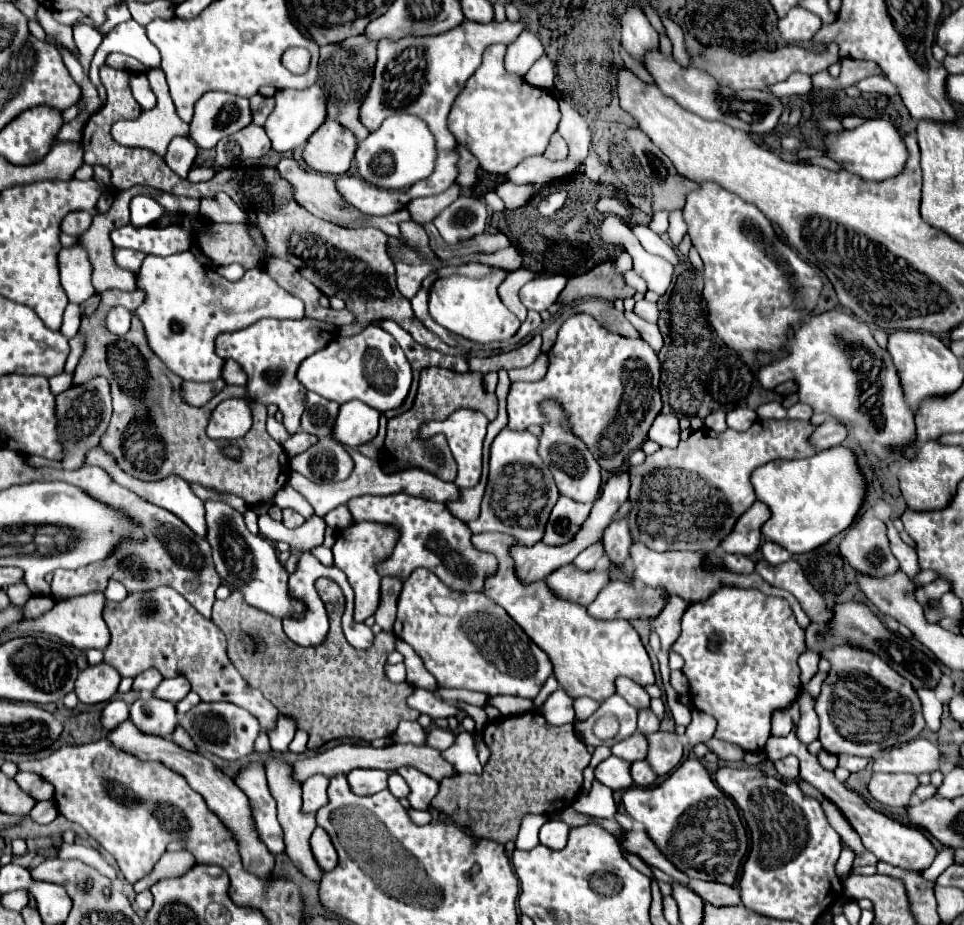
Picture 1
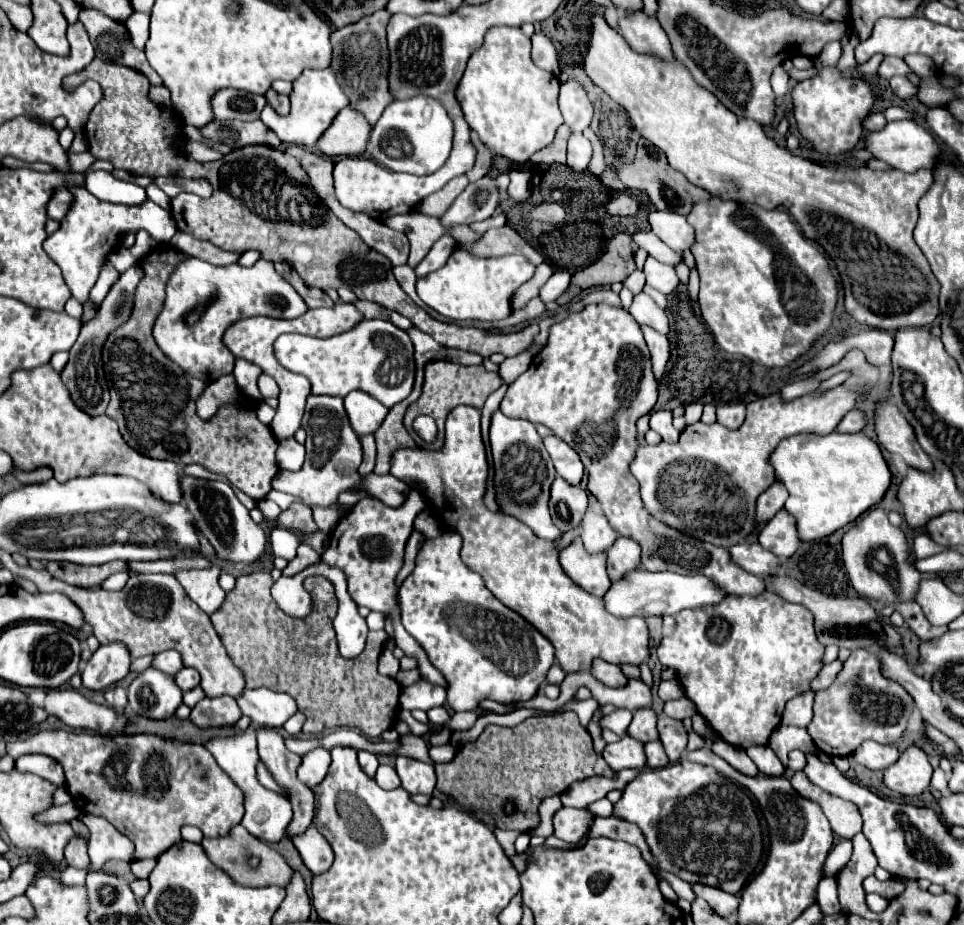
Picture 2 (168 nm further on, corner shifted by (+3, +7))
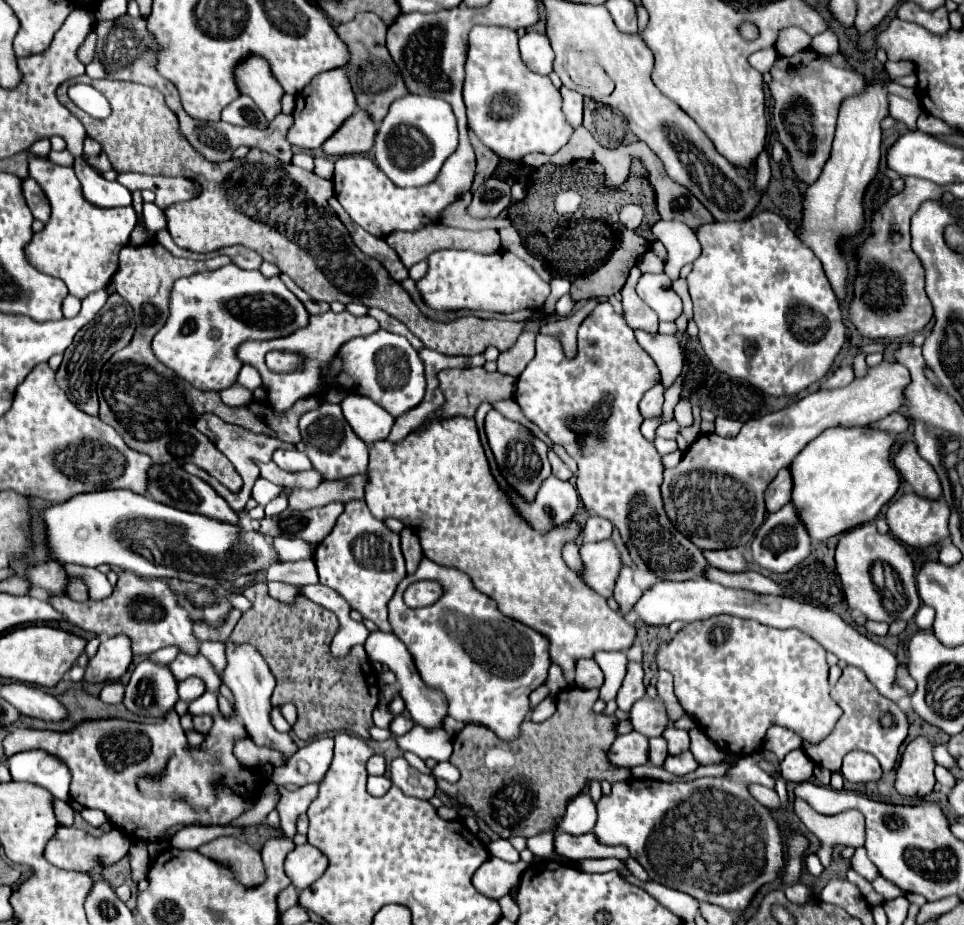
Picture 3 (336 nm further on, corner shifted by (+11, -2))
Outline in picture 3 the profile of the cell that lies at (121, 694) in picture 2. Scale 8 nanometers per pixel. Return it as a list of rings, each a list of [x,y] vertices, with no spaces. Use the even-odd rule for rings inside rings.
[[[108,682],[108,684],[104,684],[100,698],[108,704],[118,704],[124,698],[124,686],[120,682]]]

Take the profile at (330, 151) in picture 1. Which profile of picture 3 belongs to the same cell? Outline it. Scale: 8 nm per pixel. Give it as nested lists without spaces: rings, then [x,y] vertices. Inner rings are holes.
[[[358,110],[322,144],[322,150],[328,156],[364,154],[374,146],[376,130],[372,116],[366,110]]]

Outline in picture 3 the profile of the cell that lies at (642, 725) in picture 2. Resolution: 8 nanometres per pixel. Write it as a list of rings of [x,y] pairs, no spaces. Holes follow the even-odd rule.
[[[660,698],[638,700],[630,710],[630,720],[632,720],[634,730],[644,732],[644,736],[648,736],[648,738],[662,736],[662,732],[670,724],[664,702]]]

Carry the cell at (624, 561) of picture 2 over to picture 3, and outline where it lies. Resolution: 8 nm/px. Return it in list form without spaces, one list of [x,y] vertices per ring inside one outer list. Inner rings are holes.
[[[624,566],[622,572],[620,572],[620,580],[616,582],[616,588],[614,588],[614,598],[616,598],[618,606],[620,606],[622,616],[632,612],[634,604],[640,600],[640,594],[642,594],[642,590],[634,584],[632,570],[628,566]]]

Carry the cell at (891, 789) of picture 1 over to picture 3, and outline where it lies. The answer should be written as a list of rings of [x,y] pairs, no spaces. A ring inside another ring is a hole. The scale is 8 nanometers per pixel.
[[[926,736],[914,738],[900,760],[896,772],[896,790],[904,796],[926,796],[934,790],[934,746]]]

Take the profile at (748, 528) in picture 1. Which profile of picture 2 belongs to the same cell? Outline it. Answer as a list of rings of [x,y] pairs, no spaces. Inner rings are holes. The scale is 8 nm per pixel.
[[[774,483],[770,485],[756,501],[756,515],[754,515],[754,523],[766,523],[768,519],[772,519],[772,515],[776,515],[776,511],[780,511],[784,507],[788,493],[784,491],[782,483]]]

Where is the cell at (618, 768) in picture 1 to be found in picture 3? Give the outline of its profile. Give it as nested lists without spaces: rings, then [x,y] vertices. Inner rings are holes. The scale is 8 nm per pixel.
[[[636,730],[622,734],[608,750],[608,758],[616,766],[634,768],[648,762],[648,738]]]

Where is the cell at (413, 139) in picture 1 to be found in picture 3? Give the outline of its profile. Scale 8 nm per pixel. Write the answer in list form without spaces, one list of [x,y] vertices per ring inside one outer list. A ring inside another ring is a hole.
[[[408,94],[392,104],[378,128],[372,150],[376,164],[392,182],[396,182],[396,186],[424,186],[438,176],[444,160],[456,148],[458,128],[450,104],[434,96]]]

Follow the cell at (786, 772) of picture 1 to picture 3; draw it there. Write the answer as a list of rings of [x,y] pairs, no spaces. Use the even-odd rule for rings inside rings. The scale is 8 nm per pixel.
[[[796,748],[792,750],[782,762],[780,762],[780,770],[784,780],[788,782],[806,782],[812,778],[816,764],[812,760],[808,760],[808,754],[804,752],[804,748]]]

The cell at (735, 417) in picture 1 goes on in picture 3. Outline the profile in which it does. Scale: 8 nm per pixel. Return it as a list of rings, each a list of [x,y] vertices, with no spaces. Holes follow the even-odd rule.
[[[716,418],[716,434],[718,436],[736,436],[742,428],[742,422],[730,418]]]

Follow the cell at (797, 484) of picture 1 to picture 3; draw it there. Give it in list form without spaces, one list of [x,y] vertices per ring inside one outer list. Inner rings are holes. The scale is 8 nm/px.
[[[838,426],[822,432],[796,456],[790,466],[794,476],[792,502],[814,540],[826,540],[870,522],[892,500],[900,486],[900,474],[890,458],[892,446],[894,438],[884,430]]]

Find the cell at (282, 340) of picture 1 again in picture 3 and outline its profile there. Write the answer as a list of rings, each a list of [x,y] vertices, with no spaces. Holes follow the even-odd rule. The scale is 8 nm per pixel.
[[[326,312],[326,314],[318,314],[318,316],[312,316],[310,318],[310,324],[296,330],[292,336],[286,336],[286,338],[280,338],[280,340],[268,340],[268,342],[244,342],[240,348],[238,348],[238,356],[244,364],[250,364],[254,366],[260,376],[262,376],[262,382],[264,386],[270,388],[270,398],[268,402],[274,404],[274,408],[278,412],[284,412],[288,410],[296,400],[300,398],[308,398],[308,396],[326,396],[326,402],[332,402],[332,404],[340,404],[344,398],[346,398],[346,390],[340,390],[340,388],[334,388],[330,386],[324,378],[328,376],[330,372],[330,366],[332,366],[332,360],[334,356],[338,354],[340,346],[352,338],[358,338],[358,336],[368,336],[372,332],[376,332],[380,326],[378,326],[378,320],[374,320],[372,316],[364,316],[364,318],[356,318],[352,316],[350,312],[342,312],[342,314],[336,314],[336,312]],[[270,350],[282,350],[282,352],[296,352],[296,354],[302,354],[305,360],[304,365],[300,370],[288,374],[277,374],[272,372],[266,362],[264,362],[264,356],[270,352]]]

